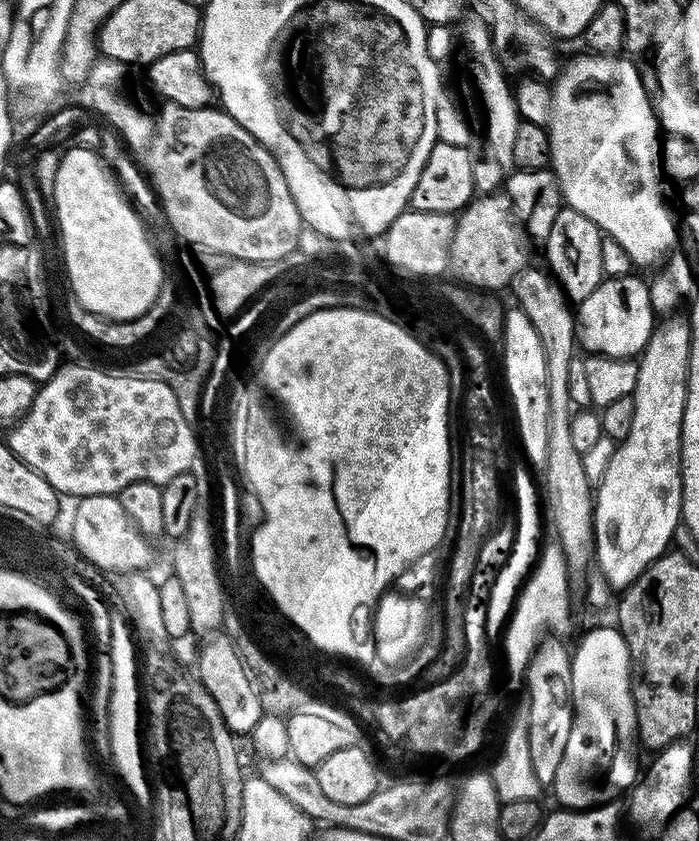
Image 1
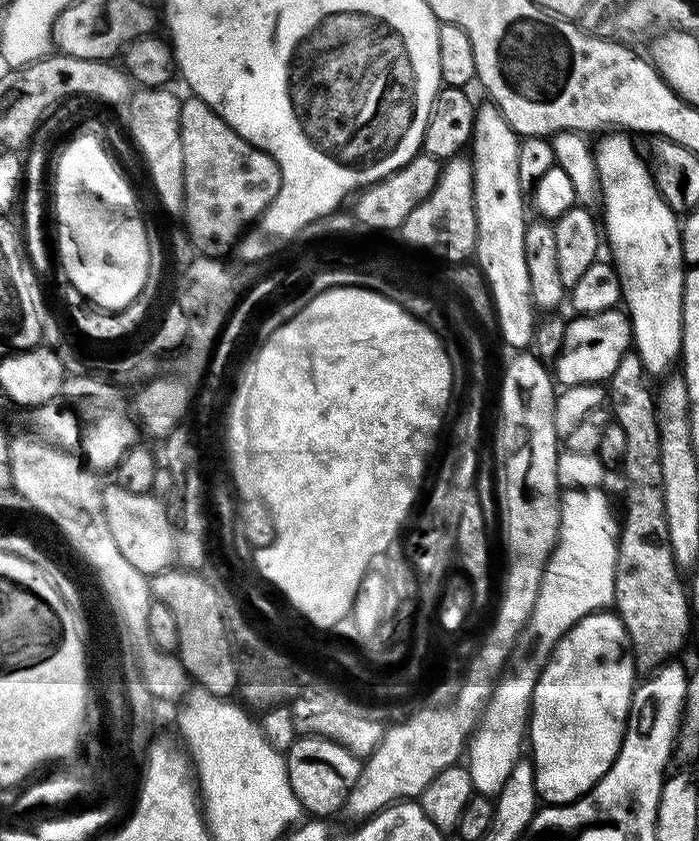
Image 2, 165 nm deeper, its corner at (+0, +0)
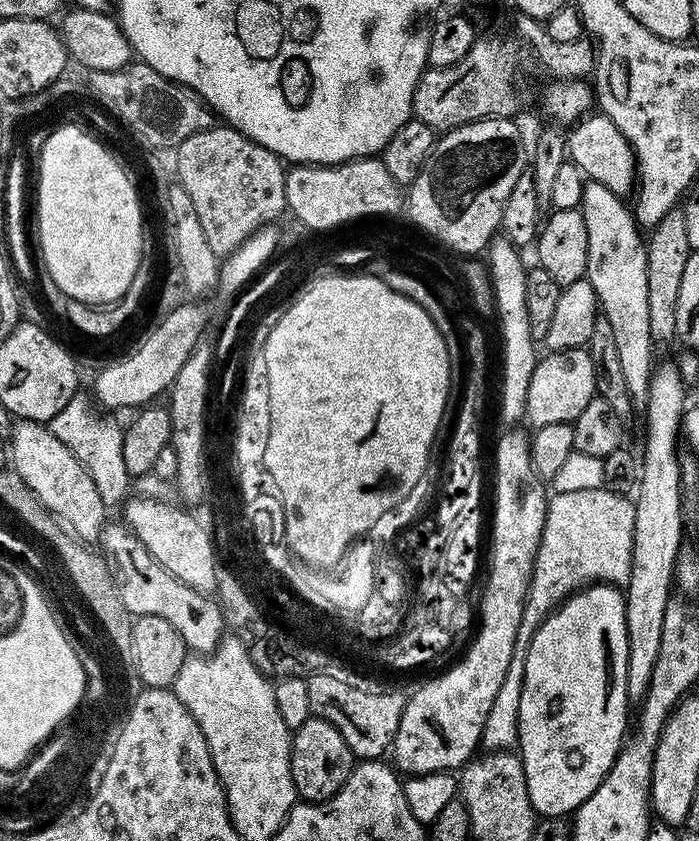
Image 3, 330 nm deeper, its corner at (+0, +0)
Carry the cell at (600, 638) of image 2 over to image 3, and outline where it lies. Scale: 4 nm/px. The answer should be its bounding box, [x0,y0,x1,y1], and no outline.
[517,583,630,817]

